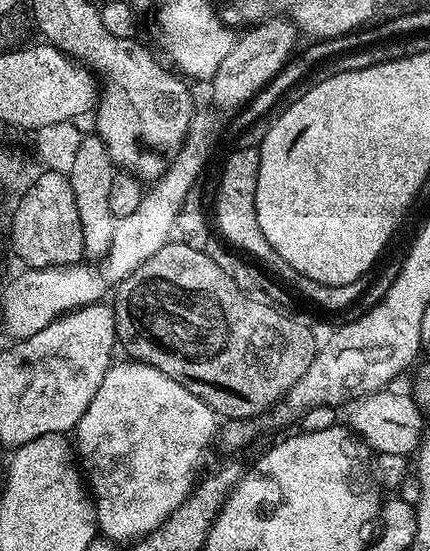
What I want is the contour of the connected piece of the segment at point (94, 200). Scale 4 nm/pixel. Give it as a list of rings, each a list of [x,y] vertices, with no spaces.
[[[95,134],[84,136],[79,149],[76,150],[75,162],[68,173],[71,189],[75,193],[75,209],[79,209],[79,225],[83,225],[83,249],[85,259],[104,260],[111,249],[112,237],[115,236],[118,216],[111,213],[109,197],[111,181],[115,174],[113,158],[107,153],[107,147]]]

